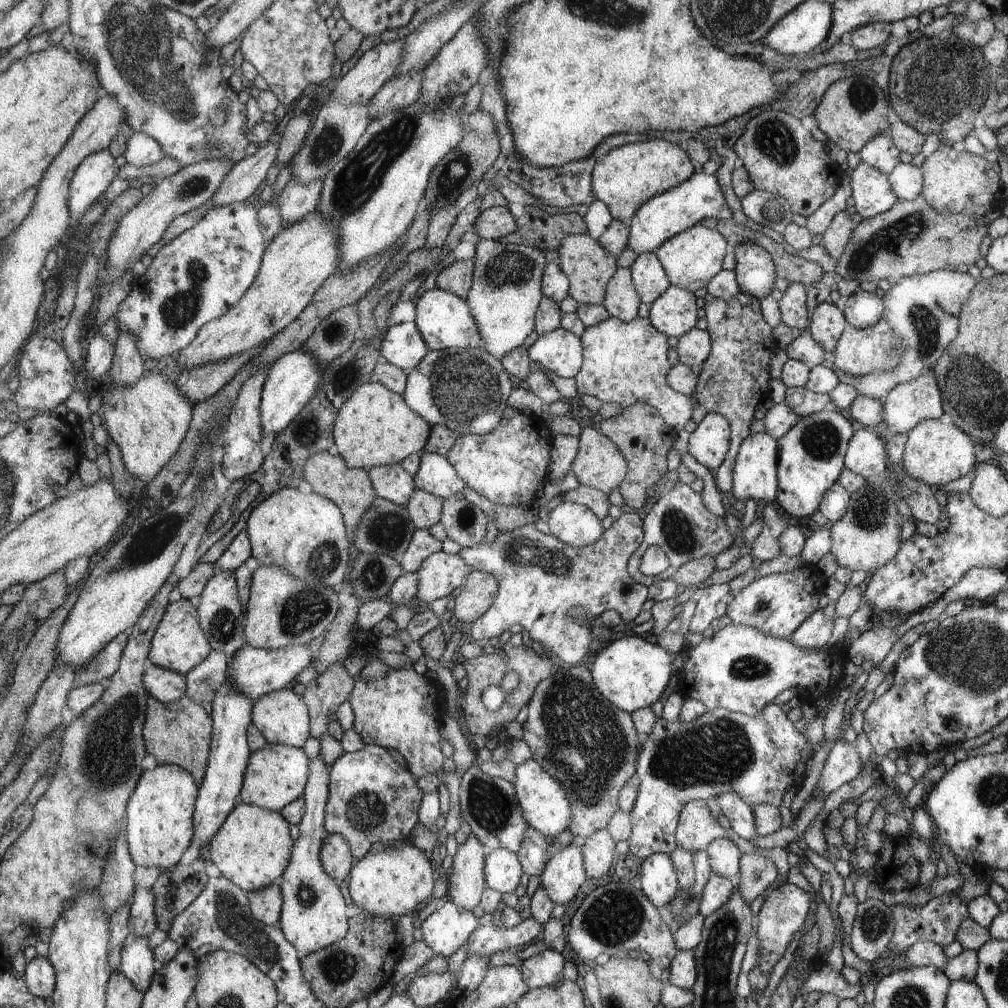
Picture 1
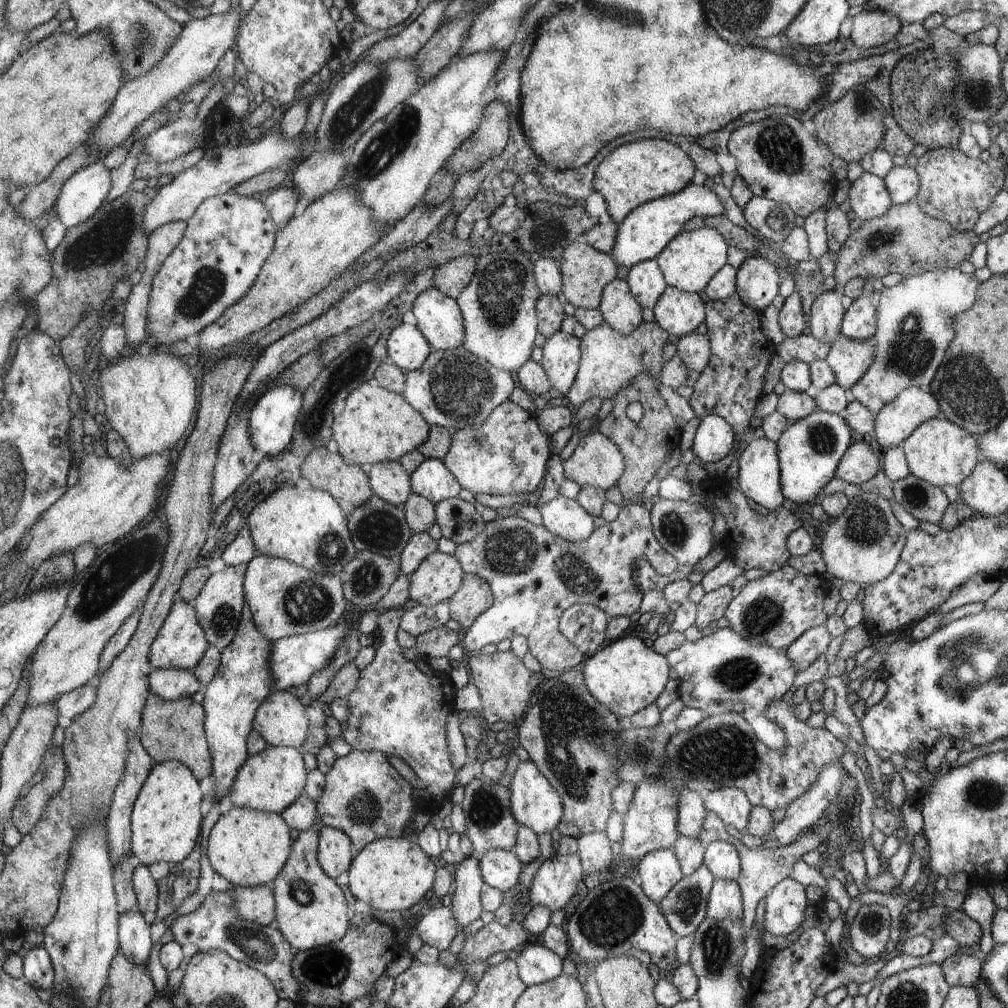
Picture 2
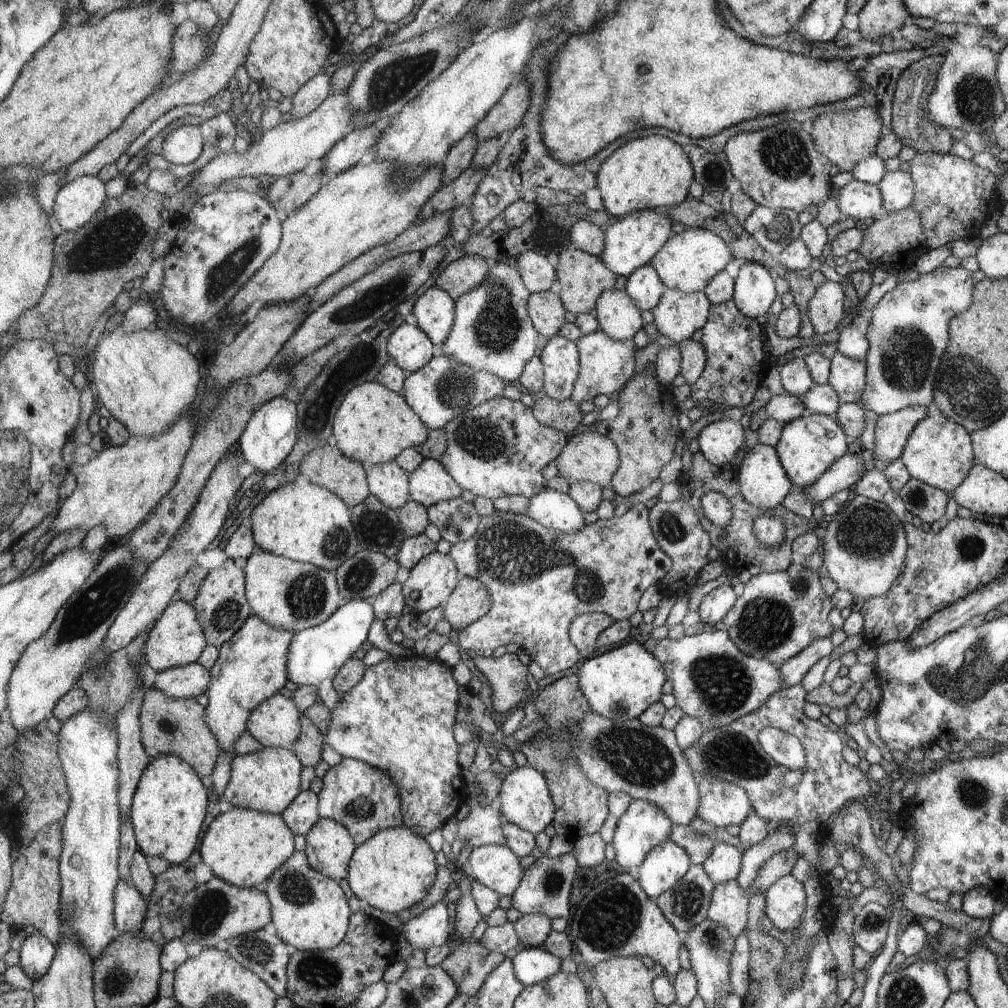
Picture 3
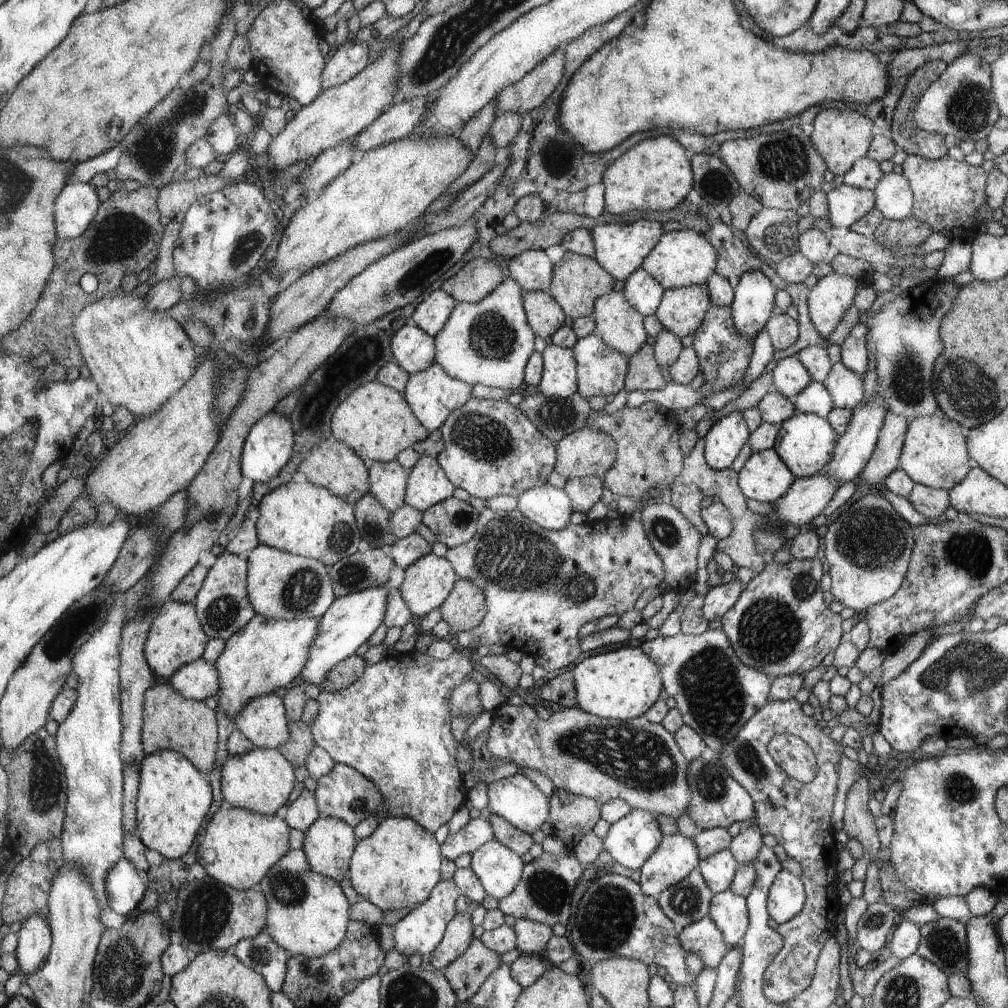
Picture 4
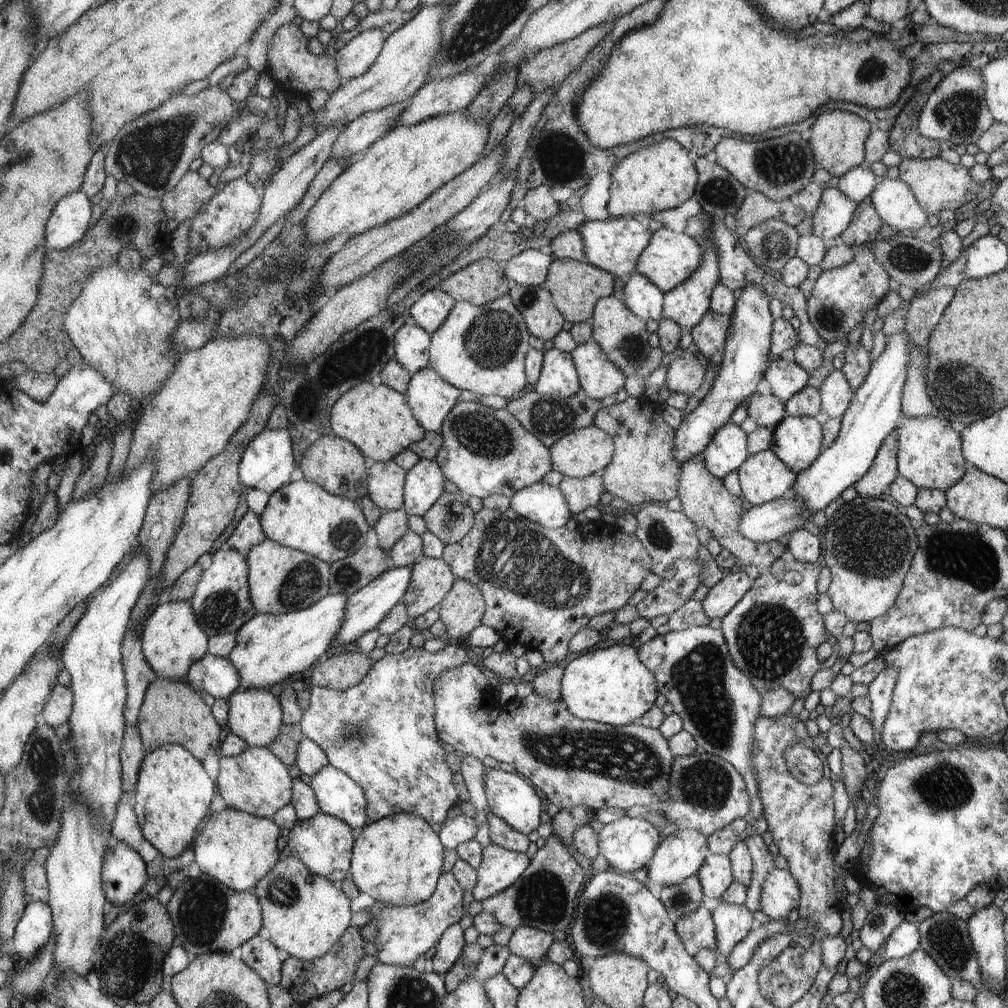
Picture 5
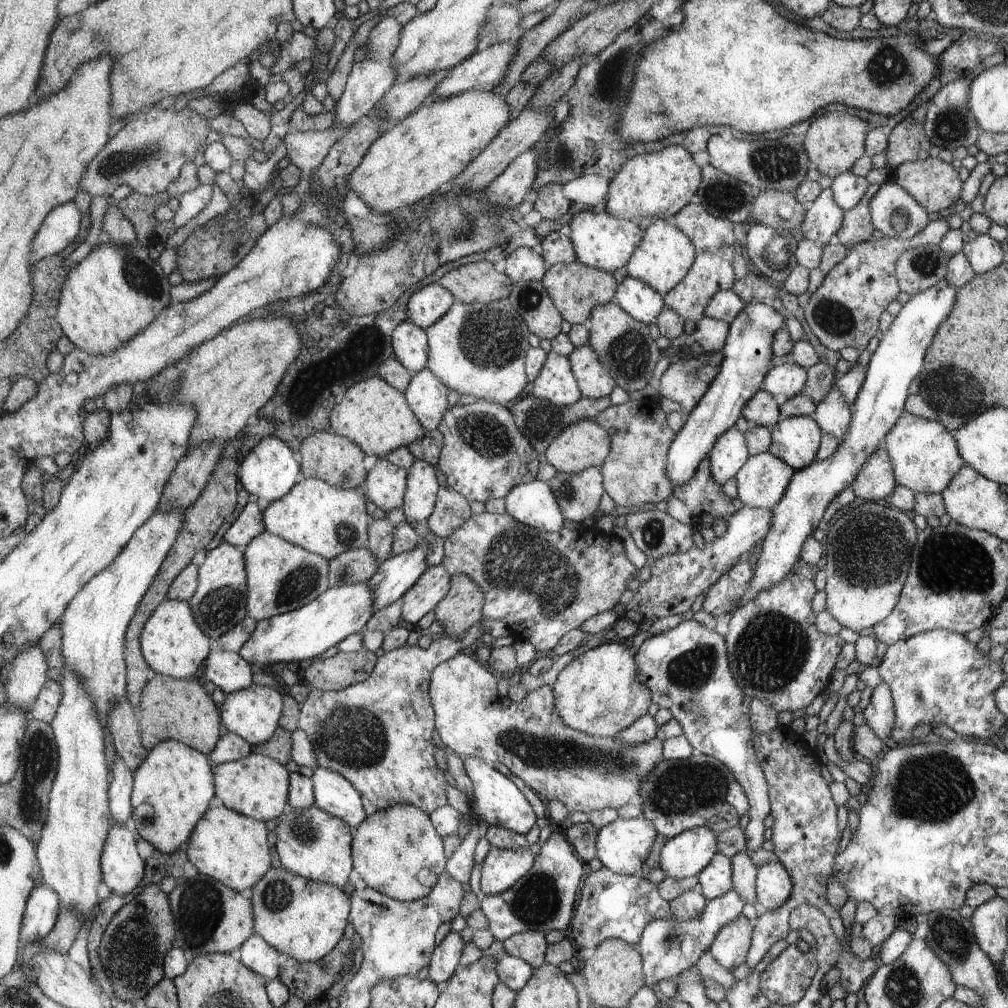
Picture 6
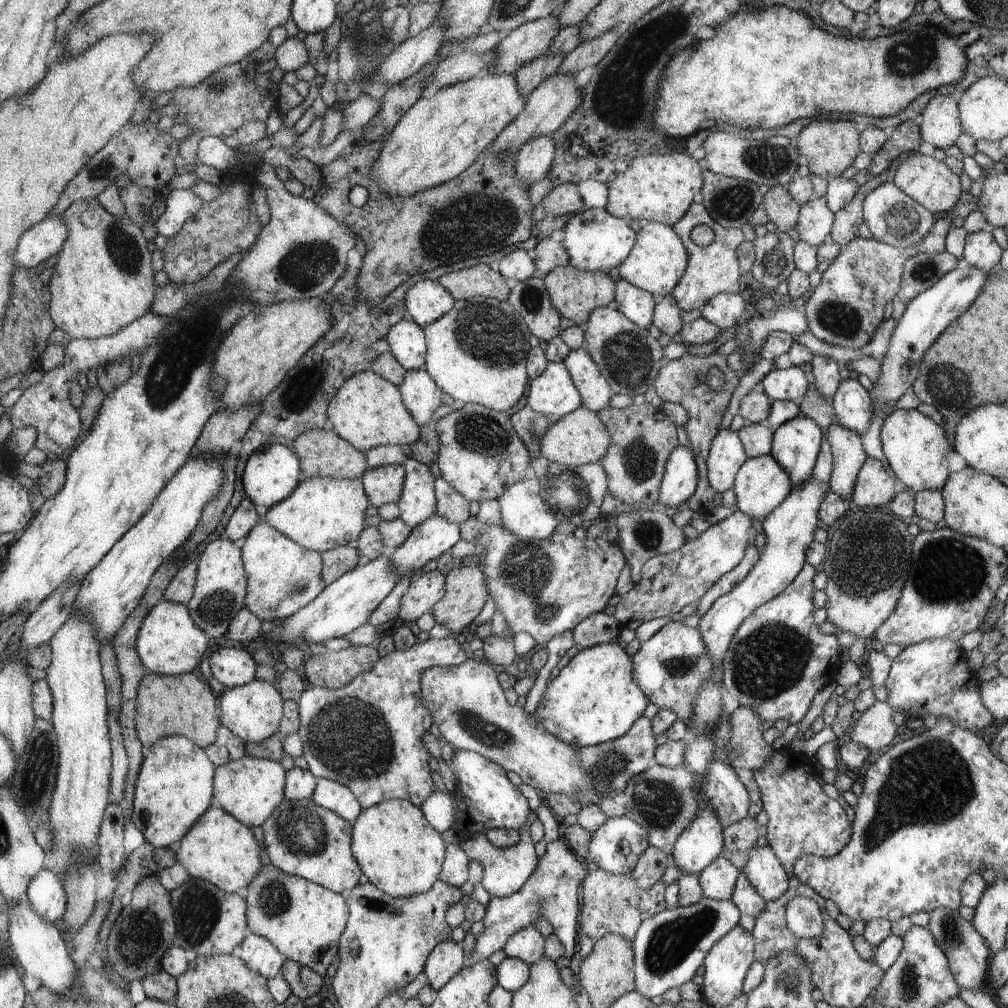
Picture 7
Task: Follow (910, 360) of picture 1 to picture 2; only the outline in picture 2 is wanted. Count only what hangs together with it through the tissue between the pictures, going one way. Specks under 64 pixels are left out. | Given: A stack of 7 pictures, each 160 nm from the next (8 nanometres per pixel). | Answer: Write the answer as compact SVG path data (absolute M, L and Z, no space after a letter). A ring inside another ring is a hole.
M958 268L926 271L921 275L903 278L895 286L884 287L875 302L879 315L874 336L877 346L875 360L863 378L849 388L852 400L860 402L876 414L908 387L930 387L939 364L944 360L946 348L954 340L953 318L972 308L979 284L976 275L963 273Z

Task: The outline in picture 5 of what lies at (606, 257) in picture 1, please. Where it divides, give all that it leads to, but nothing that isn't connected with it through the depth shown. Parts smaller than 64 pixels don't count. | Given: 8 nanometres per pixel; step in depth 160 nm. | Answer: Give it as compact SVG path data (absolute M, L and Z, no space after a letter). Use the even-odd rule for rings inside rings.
M554 258L542 287L551 293L563 317L574 325L592 319L595 305L604 297L610 297L614 288L614 276L592 264L566 258Z

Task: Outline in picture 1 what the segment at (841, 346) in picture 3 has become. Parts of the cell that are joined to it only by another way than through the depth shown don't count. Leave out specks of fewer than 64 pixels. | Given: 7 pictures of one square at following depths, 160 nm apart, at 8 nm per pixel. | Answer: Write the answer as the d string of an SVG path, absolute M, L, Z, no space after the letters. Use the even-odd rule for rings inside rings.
M858 291L850 295L845 303L848 324L863 329L874 326L883 318L884 303L880 292Z

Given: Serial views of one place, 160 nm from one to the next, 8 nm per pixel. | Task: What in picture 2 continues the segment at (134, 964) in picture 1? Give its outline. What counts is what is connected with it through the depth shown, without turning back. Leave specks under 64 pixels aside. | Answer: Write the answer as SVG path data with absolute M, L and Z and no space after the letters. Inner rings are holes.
M138 911L119 915L119 951L137 965L148 963L148 957L154 948L150 926Z

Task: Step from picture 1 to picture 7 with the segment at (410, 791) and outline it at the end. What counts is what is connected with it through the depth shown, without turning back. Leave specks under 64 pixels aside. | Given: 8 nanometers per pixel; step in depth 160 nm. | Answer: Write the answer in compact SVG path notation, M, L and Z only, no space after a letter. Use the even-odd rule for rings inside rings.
M325 778L317 779L311 799L322 808L339 813L344 820L349 820L352 824L356 822L364 809L351 789Z

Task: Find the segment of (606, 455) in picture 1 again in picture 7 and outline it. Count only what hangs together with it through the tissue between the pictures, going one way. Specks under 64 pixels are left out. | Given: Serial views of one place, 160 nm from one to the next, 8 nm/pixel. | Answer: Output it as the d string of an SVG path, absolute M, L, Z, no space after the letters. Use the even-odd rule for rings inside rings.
M578 407L574 412L563 416L552 423L546 434L541 438L541 454L551 463L580 467L588 463L598 463L610 450L611 433L594 411Z

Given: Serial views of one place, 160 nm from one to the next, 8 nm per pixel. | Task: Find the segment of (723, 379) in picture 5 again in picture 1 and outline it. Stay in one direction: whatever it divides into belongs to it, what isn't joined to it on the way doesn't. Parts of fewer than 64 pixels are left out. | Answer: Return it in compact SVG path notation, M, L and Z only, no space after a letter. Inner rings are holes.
M752 241L736 245L733 252L736 260L734 272L742 292L758 300L768 296L774 288L777 273L771 253Z

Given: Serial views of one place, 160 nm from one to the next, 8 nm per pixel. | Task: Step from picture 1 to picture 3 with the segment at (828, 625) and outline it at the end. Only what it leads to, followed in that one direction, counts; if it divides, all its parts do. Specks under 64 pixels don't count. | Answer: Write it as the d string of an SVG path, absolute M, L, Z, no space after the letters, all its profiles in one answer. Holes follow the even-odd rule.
M830 637L816 639L810 646L803 648L792 659L779 665L783 675L784 688L794 687L801 682L804 675L816 664L823 656L829 655L834 650Z

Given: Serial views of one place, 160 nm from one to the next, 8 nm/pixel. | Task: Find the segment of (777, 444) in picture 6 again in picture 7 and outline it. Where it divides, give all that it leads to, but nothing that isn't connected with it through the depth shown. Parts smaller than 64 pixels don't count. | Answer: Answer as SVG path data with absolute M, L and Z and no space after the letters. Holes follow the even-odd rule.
M802 414L781 424L773 433L770 455L790 476L794 486L812 478L822 438L824 432L820 426Z

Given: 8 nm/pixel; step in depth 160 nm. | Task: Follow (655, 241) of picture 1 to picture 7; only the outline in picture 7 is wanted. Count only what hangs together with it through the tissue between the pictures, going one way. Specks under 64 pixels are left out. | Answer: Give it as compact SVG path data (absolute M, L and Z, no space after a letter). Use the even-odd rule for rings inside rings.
M593 208L577 212L570 216L563 226L564 240L562 244L570 254L570 266L581 271L609 272L620 266L634 250L636 232L628 226L626 219L614 218L606 208Z

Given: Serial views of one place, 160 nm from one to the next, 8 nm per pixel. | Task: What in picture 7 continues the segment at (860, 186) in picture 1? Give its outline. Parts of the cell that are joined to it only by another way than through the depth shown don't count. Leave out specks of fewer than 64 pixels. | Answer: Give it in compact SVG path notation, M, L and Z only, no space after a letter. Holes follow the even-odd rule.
M816 197L800 207L796 229L802 241L818 246L829 240L834 221L827 197Z

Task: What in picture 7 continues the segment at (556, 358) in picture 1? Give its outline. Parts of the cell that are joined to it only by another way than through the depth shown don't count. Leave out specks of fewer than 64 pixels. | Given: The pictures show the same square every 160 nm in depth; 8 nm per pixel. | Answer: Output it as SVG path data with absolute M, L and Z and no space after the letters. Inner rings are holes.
M563 361L549 362L540 376L532 379L527 404L544 413L551 424L583 406L580 392Z

